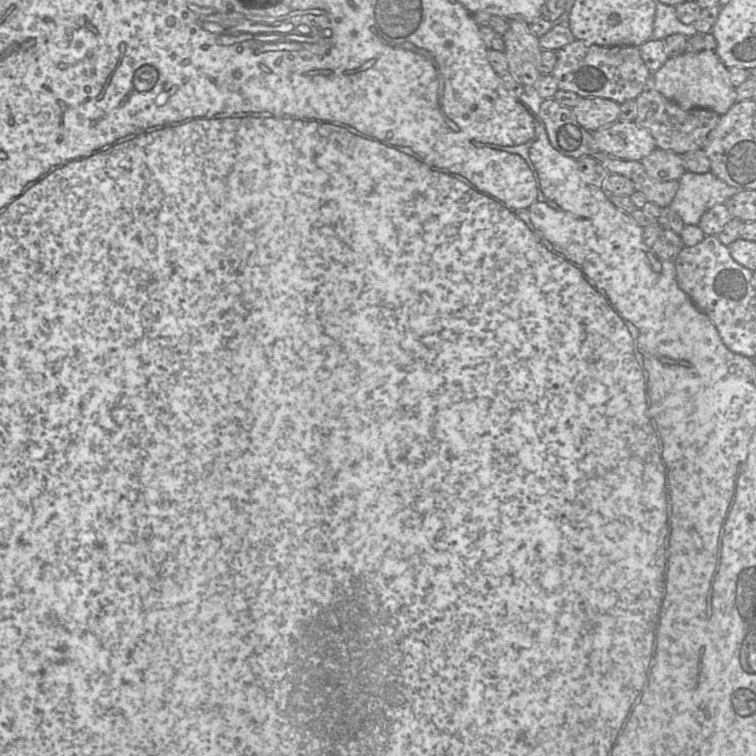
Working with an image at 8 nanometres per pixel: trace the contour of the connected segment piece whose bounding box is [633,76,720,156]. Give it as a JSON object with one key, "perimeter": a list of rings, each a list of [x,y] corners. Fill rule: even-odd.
{"perimeter":[[[652,76],[635,102],[637,116],[633,122],[652,135],[657,148],[674,152],[679,156],[691,151],[703,150],[709,133],[720,119],[720,115],[709,109],[683,110],[656,90]]]}

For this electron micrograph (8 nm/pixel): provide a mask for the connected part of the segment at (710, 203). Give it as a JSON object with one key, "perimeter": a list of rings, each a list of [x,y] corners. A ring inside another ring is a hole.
{"perimeter":[[[686,171],[666,211],[678,214],[685,225],[698,225],[705,212],[717,204],[724,204],[740,191],[743,190],[729,186],[711,171],[705,174]]]}

